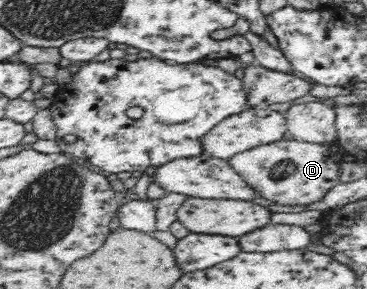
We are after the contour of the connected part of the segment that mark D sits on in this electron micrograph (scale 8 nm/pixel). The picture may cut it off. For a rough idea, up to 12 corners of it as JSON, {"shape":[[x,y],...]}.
{"shape":[[282,139],[228,162],[258,197],[316,204],[341,183],[326,144]]}

